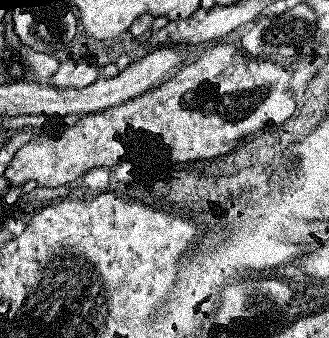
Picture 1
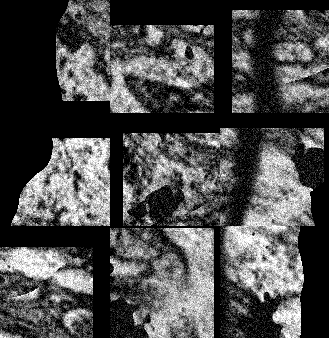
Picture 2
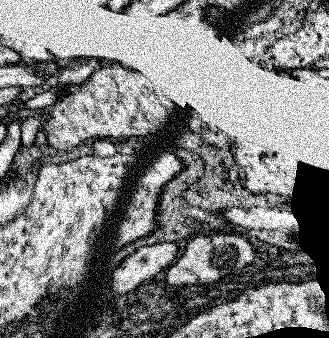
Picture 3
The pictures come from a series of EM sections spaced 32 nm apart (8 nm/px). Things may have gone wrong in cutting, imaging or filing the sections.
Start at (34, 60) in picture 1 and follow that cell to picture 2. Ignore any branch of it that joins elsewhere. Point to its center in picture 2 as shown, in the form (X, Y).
(325, 44)

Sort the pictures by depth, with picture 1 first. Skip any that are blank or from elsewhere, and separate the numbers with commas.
1, 2, 3

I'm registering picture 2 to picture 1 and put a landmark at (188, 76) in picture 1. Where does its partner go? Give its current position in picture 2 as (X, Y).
(240, 58)

